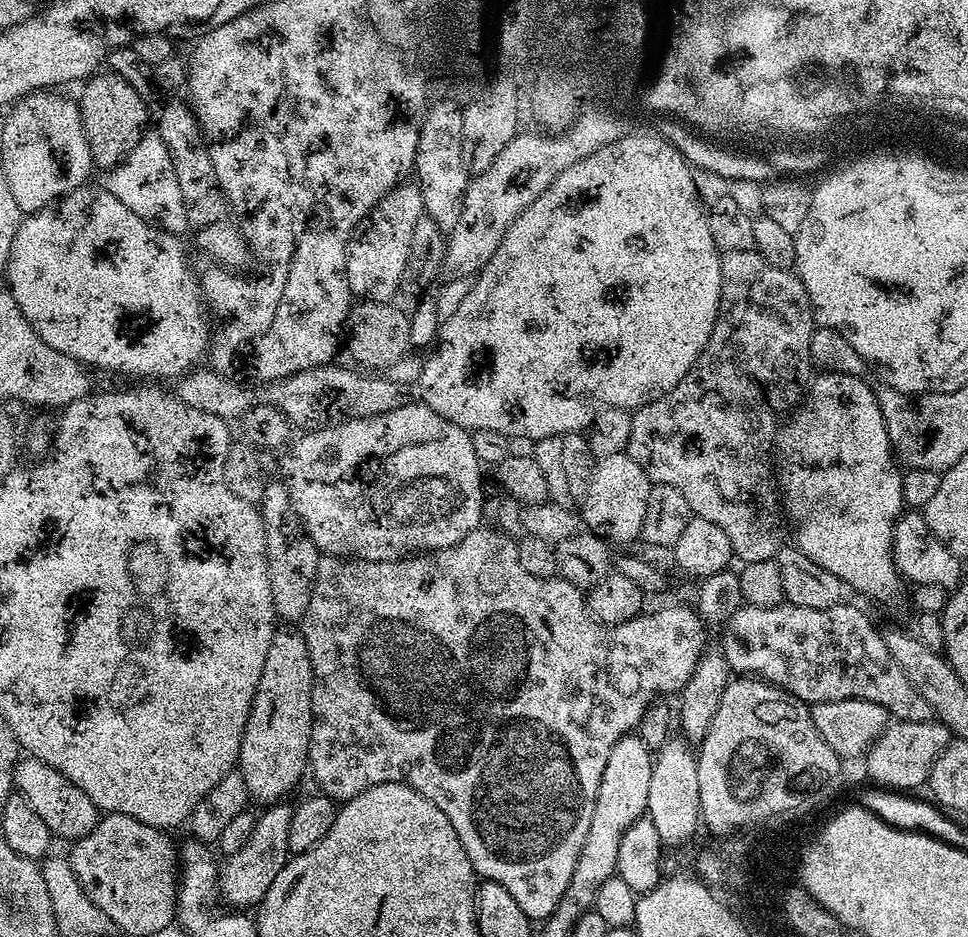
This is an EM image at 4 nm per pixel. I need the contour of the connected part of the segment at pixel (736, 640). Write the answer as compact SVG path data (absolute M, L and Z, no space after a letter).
M787 602L769 608L744 604L726 625L728 633L724 636L722 651L729 669L744 678L766 680L809 706L822 702L865 700L882 706L889 717L896 720L922 722L933 719L930 703L922 698L902 667L890 656L881 629L872 625L871 618L862 609L848 603L841 602L826 610L806 610L806 606L794 606Z

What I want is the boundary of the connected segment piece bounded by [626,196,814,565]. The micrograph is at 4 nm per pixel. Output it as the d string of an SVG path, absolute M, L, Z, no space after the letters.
M720 196L713 204L707 205L706 211L710 226L710 238L714 238L714 246L720 255L720 305L714 322L714 330L710 334L710 342L706 342L702 354L698 354L698 358L690 366L686 378L682 378L682 382L678 382L678 386L674 386L674 390L670 390L662 398L632 412L630 442L626 451L630 458L634 458L634 462L638 462L638 466L642 466L642 470L653 484L676 487L686 497L686 502L690 502L693 516L701 516L706 518L706 522L714 522L718 526L722 526L726 538L730 538L733 557L737 561L740 560L741 565L745 565L750 562L766 562L776 559L777 554L786 544L786 540L784 540L786 520L782 515L781 505L778 503L778 484L774 479L774 441L782 417L789 410L795 409L804 399L806 389L814 375L814 365L810 354L810 338L814 331L814 321L810 298L806 294L806 286L802 286L795 271L779 268L766 262L766 258L762 258L762 254L754 242L753 217L748 216L747 210L734 197Z

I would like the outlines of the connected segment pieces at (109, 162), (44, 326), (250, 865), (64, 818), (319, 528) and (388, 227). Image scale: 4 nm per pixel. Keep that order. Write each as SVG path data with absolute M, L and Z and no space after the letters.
M100 70L84 81L84 89L78 101L82 114L82 126L86 130L86 142L90 142L90 154L97 169L111 170L124 161L138 146L150 124L148 107L138 96L134 86L111 70Z
M89 182L83 184L80 188L75 188L72 192L67 192L66 195L61 196L60 199L55 200L53 204L47 204L42 210L25 215L20 222L20 228L14 236L13 245L10 246L9 260L6 269L6 283L9 290L12 291L12 297L18 302L18 310L22 310L22 314L26 318L26 322L30 322L30 326L34 326L34 330L42 338L42 342L46 342L50 346L54 346L54 350L62 350L62 354L72 356L75 360L79 360L81 364L87 366L89 369L105 368L108 372L121 372L124 376L140 376L136 378L160 378L156 376L172 376L171 378L179 378L185 372L190 372L195 369L197 365L205 359L210 343L210 316L206 311L204 303L204 293L200 290L200 281L197 273L192 273L192 268L188 265L188 256L184 253L184 244L179 235L175 232L168 232L165 228L159 228L158 225L150 223L148 220L138 218L138 214L134 214L134 210L130 210L126 206L122 206L122 202L118 202L118 198L114 198L114 194L110 194L107 188L101 186L99 183Z
M288 802L267 805L257 815L256 825L250 833L250 839L246 841L246 846L242 846L238 854L227 857L223 861L225 864L219 865L218 896L221 901L224 899L228 903L225 905L229 909L252 910L263 902L266 890L270 890L274 878L278 878L278 870L282 870L284 863L290 859L288 835L292 810L293 805Z
M25 755L16 761L14 788L19 795L26 798L26 802L30 802L30 806L34 806L38 818L46 822L53 837L60 839L61 836L67 842L81 840L94 828L102 815L86 790L78 790L78 786L70 782L70 778L58 774L54 766L46 766L46 762L33 756Z
M409 402L390 410L389 413L378 414L372 417L344 418L339 422L332 422L329 428L316 426L305 436L300 436L287 445L284 456L284 476L282 482L288 488L292 508L296 512L300 523L304 525L304 533L314 542L321 553L330 556L347 556L353 560L403 560L405 556L414 556L422 552L436 552L439 548L449 548L466 534L470 534L475 528L481 527L483 512L483 500L486 486L480 481L482 465L480 459L474 454L472 437L467 428L454 426L454 422L446 422L434 410L430 410L419 402Z
M401 182L388 191L385 196L378 201L368 213L364 223L360 225L358 231L348 241L348 253L346 254L346 274L348 275L348 285L353 297L360 300L386 300L391 301L392 295L400 292L402 282L402 270L406 270L406 258L410 258L410 241L414 239L414 226L418 223L418 218L425 216L423 194L420 186L416 182Z

